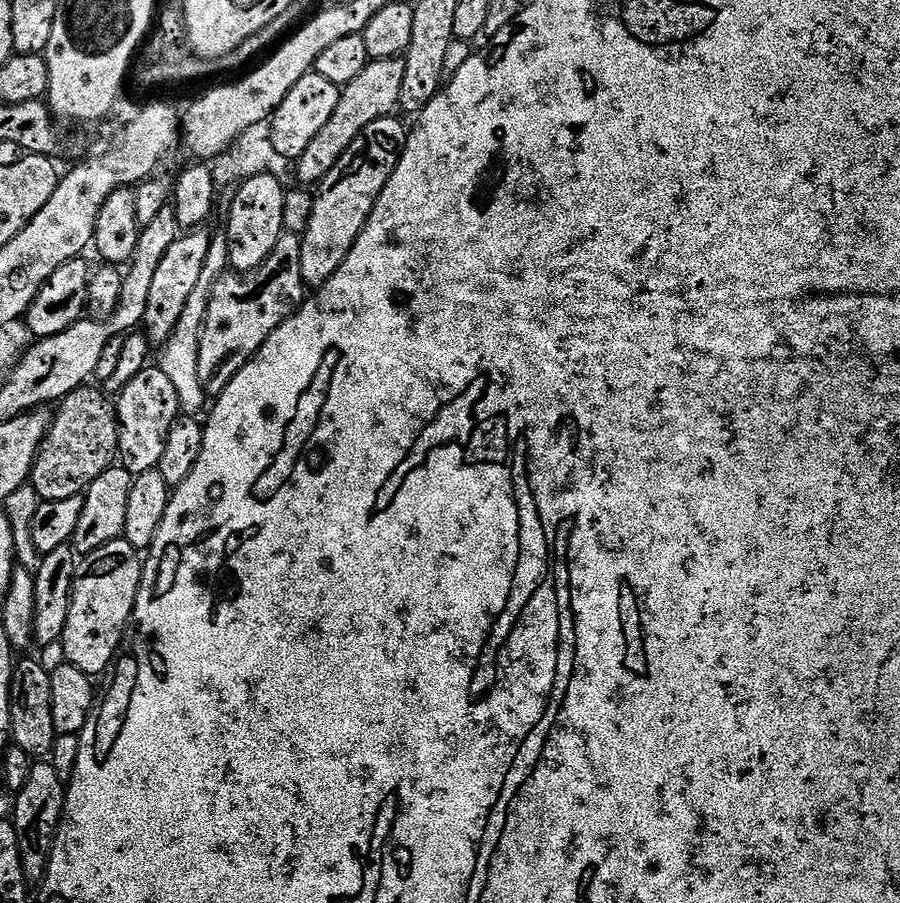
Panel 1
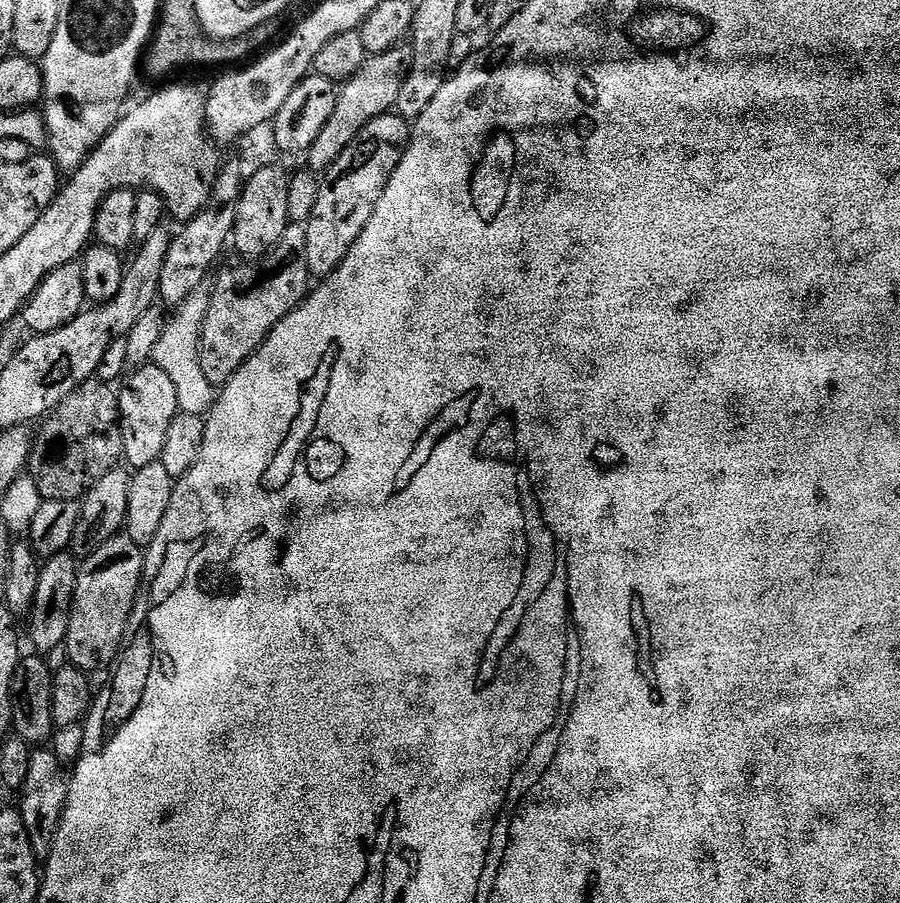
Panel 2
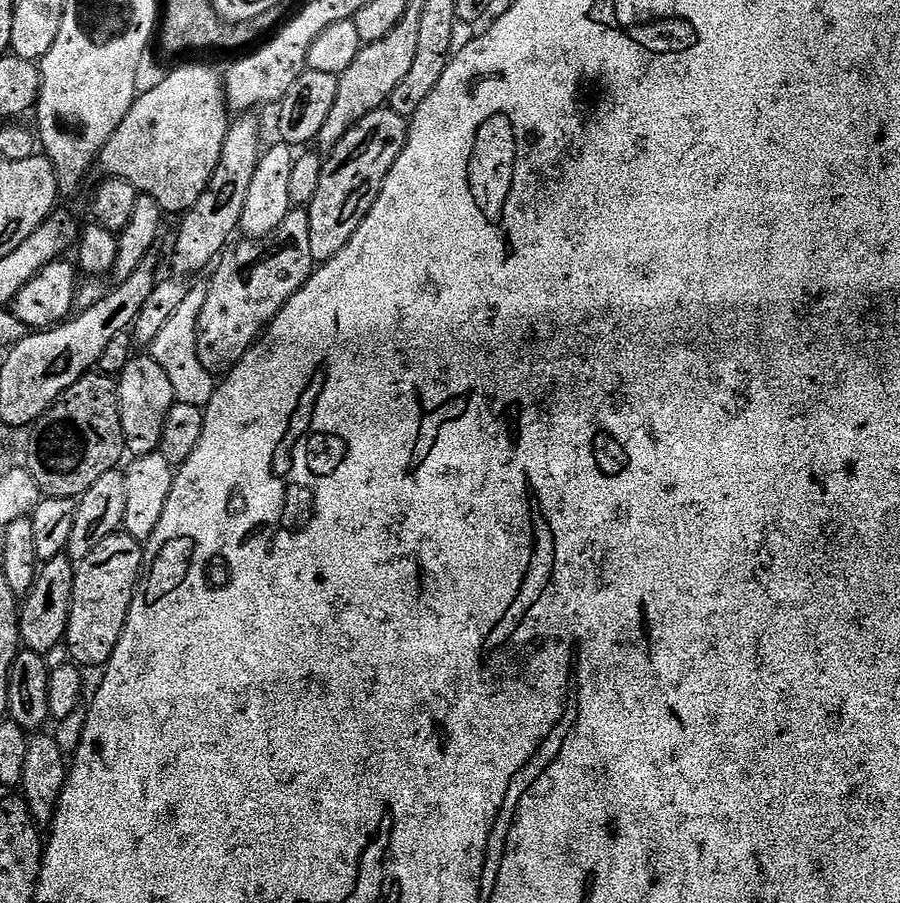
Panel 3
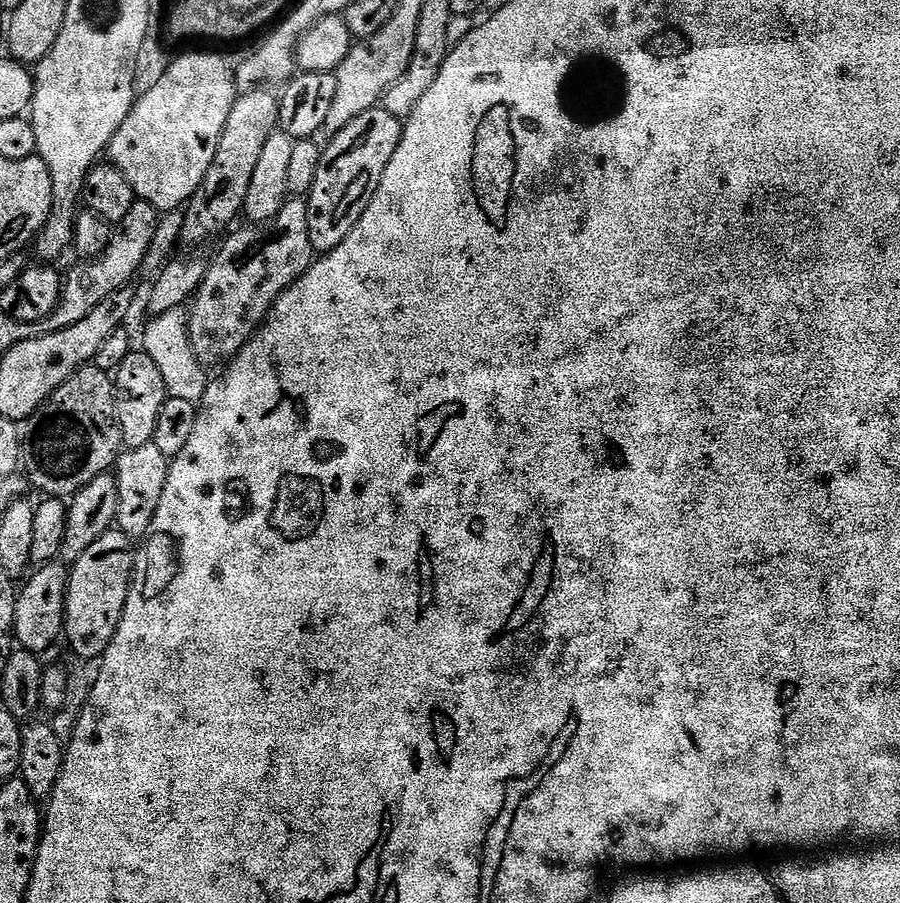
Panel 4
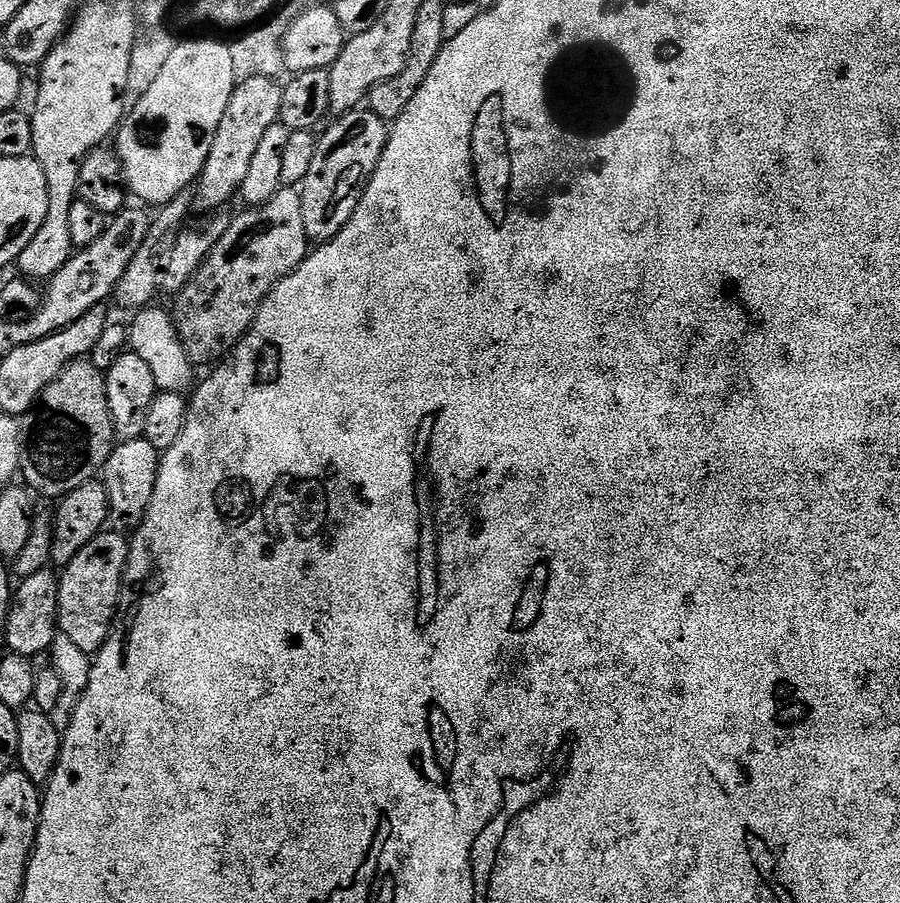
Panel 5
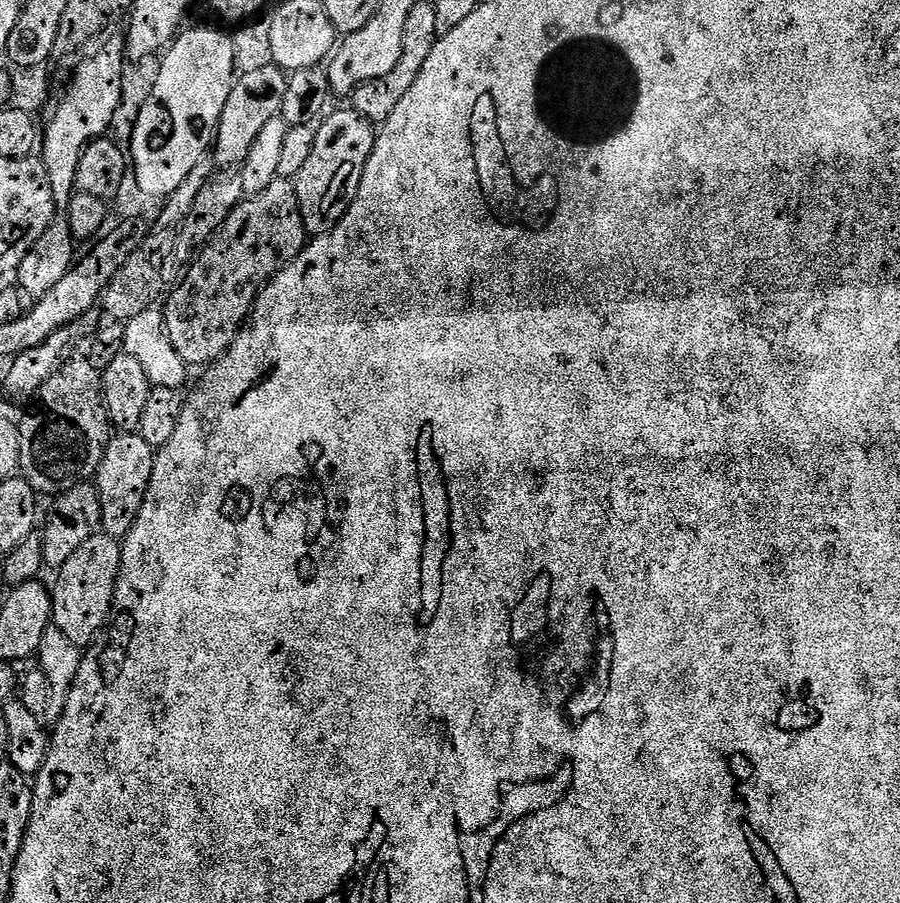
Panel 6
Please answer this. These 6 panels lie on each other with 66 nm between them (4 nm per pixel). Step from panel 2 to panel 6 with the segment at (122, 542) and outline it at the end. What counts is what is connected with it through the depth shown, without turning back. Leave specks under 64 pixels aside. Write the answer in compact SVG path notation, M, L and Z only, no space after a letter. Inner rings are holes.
M97 534L91 536L78 551L58 569L60 576L56 580L55 586L51 589L52 595L52 621L51 623L58 630L62 630L62 634L66 634L66 638L70 638L70 642L74 642L77 648L84 650L91 645L92 641L105 631L106 625L109 623L112 615L112 600L116 597L116 579L120 573L120 549L121 541L113 538Z

